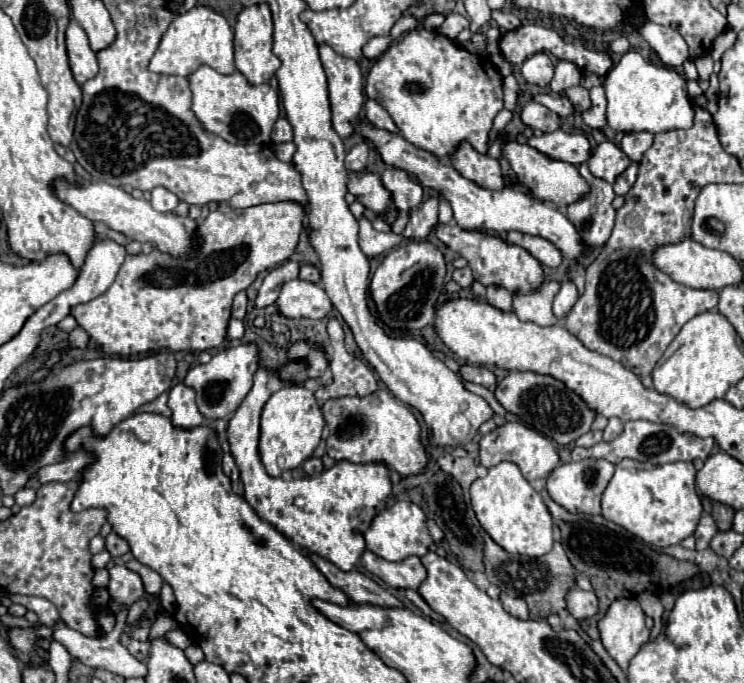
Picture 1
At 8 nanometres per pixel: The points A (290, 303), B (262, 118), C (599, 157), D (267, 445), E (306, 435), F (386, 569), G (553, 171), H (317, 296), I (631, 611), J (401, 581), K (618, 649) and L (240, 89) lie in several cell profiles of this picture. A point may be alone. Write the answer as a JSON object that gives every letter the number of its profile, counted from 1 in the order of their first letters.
{"A":1,"B":2,"C":3,"D":4,"E":4,"F":5,"G":6,"H":1,"I":7,"J":5,"K":7,"L":2}

